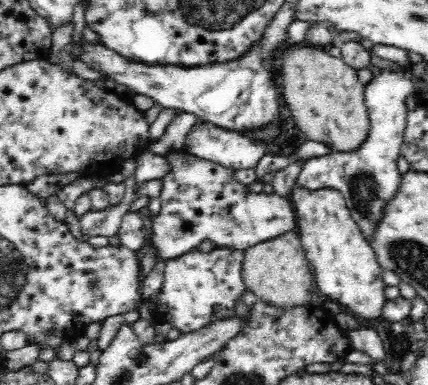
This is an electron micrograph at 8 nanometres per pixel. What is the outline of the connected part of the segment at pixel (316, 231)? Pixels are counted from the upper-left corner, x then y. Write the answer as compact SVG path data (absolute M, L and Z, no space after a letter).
M295 185L291 192L289 198L295 205L297 232L305 250L305 257L313 272L315 289L323 299L337 302L345 312L354 314L359 320L374 321L374 318L382 314L384 303L387 301L384 295L386 284L382 281L384 269L379 265L370 241L360 230L359 224L351 217L342 193L331 188L308 191L298 185Z

